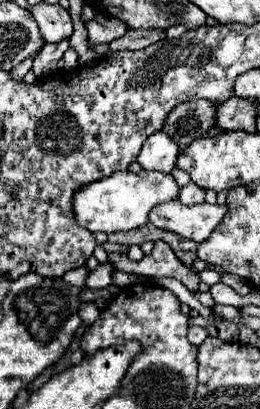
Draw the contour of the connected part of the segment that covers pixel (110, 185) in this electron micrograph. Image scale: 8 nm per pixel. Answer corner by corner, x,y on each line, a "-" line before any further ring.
141,171
141,173
113,173
111,177
83,185
73,195
73,213
79,227
89,229
91,233
117,233
131,231
149,221
149,211
165,201
171,201
179,195
175,179
159,171

